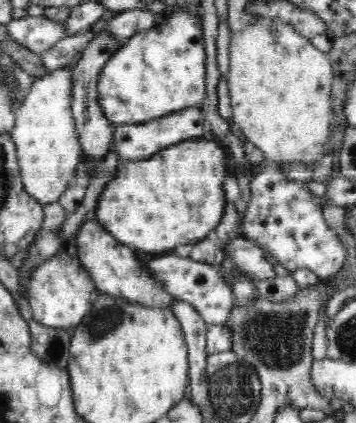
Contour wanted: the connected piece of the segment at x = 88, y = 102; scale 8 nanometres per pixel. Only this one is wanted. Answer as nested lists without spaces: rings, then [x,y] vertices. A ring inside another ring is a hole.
[[[106,31],[99,33],[83,51],[81,58],[73,67],[73,94],[72,94],[72,114],[76,123],[79,145],[83,157],[90,163],[99,163],[103,155],[109,151],[111,143],[114,143],[114,133],[116,126],[110,124],[103,115],[99,107],[97,94],[97,81],[99,81],[99,72],[107,63],[107,60],[120,48],[119,43],[114,37],[111,37]]]

